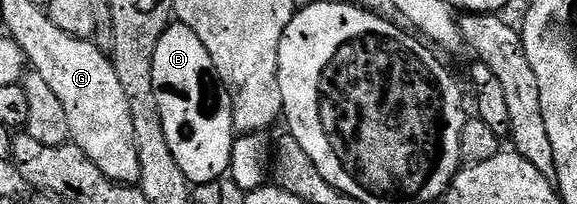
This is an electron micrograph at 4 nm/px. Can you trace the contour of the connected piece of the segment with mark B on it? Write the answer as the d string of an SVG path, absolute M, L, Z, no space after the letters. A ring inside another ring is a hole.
M170 22L163 37L159 37L159 45L155 45L155 105L163 121L163 133L167 133L167 145L171 145L179 169L193 185L222 178L233 156L233 106L213 74L211 53L207 53L203 41L187 25Z

